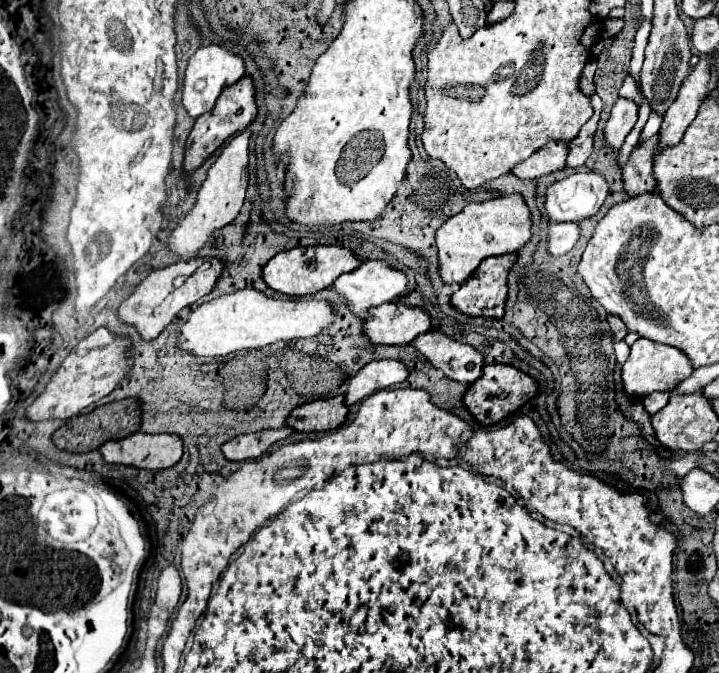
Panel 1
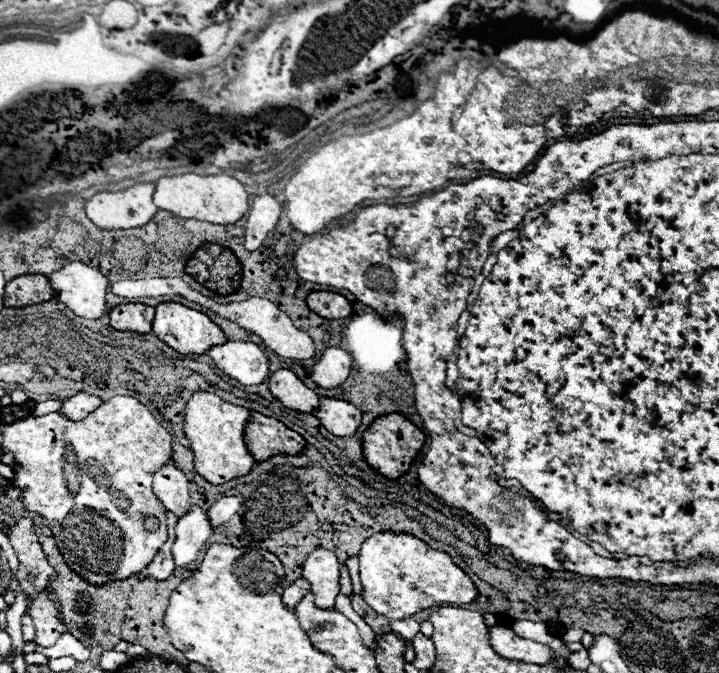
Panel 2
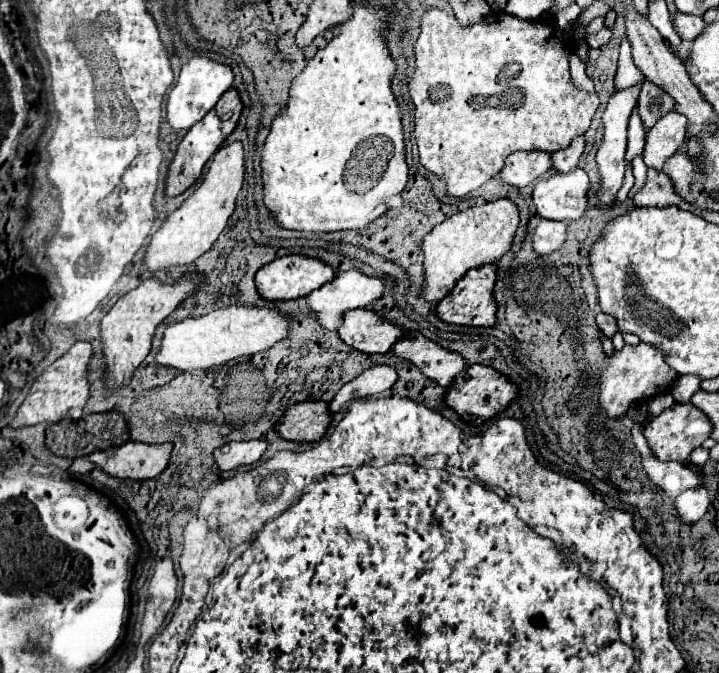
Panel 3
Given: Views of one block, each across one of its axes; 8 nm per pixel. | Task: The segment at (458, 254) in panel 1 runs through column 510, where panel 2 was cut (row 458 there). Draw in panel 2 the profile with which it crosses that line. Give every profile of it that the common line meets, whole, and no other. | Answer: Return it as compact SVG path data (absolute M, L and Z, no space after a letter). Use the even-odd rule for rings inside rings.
M196 390L184 408L184 434L190 440L190 448L194 452L194 466L200 476L204 476L212 484L224 484L232 478L244 476L250 472L254 458L246 450L242 440L244 424L248 422L248 408L234 406L214 392Z

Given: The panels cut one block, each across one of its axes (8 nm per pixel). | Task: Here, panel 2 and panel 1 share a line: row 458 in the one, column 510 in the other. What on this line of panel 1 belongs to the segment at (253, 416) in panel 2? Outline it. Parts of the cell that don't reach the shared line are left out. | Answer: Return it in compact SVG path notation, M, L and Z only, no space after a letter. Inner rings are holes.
M516 254L492 256L492 258L482 260L480 266L472 272L472 276L464 284L460 284L460 288L452 294L450 304L466 316L482 316L482 318L500 320L504 316L504 302L506 302L506 292L508 292L506 276L508 276L508 268L512 268L514 262L516 262Z

